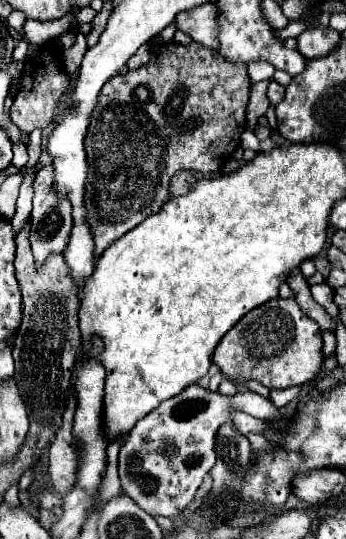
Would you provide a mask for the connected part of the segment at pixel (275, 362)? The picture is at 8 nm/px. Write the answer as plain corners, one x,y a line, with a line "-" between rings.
289,298
269,300
243,316
219,342
213,362
231,380
259,380
267,388
301,386
313,380
323,366
323,340
315,320
311,320
299,304

